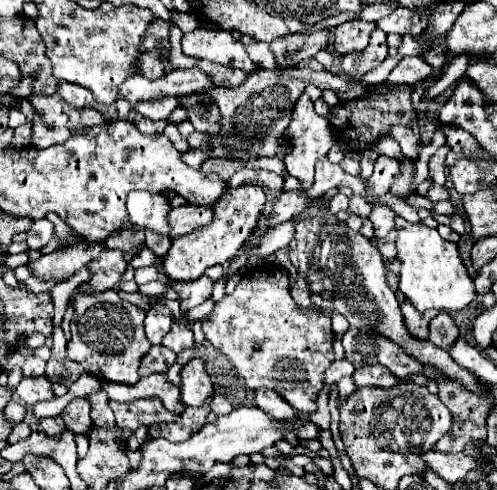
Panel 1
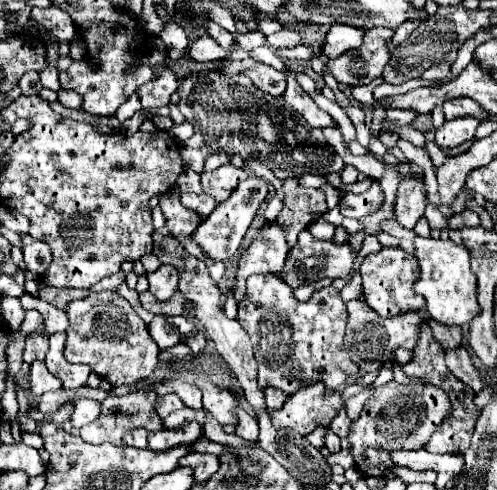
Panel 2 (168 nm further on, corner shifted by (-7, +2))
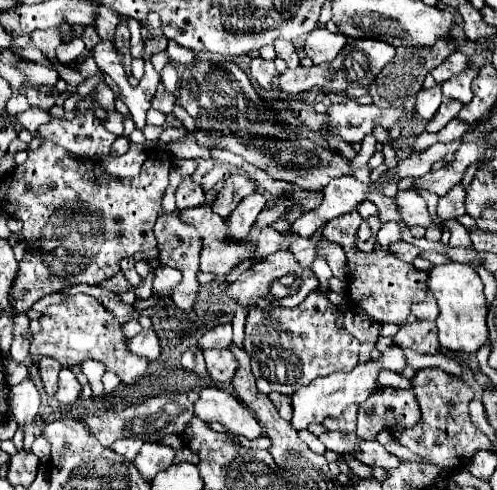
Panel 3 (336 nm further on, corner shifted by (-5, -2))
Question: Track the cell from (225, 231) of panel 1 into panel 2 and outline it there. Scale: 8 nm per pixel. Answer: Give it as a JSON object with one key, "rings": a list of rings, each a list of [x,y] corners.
{"rings":[[[249,176],[247,180],[243,180],[243,184],[239,184],[239,188],[235,188],[235,192],[231,194],[231,200],[217,204],[217,208],[203,220],[203,224],[199,224],[199,228],[195,230],[195,240],[203,246],[203,250],[207,252],[209,258],[213,260],[229,260],[237,254],[241,240],[247,232],[247,228],[253,222],[255,212],[259,210],[261,202],[267,196],[267,182],[257,178],[257,176]]]}

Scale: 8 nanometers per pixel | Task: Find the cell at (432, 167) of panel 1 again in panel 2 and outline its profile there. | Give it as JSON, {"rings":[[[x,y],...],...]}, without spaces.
{"rings":[[[463,116],[463,118],[447,120],[441,128],[437,128],[435,142],[441,148],[455,148],[455,146],[463,144],[465,140],[471,140],[473,138],[479,122],[481,120],[475,118],[475,116]]]}

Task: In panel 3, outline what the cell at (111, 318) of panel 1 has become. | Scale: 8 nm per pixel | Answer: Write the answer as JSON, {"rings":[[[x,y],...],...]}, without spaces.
{"rings":[[[87,294],[69,296],[63,304],[49,306],[39,318],[41,332],[33,338],[31,356],[49,356],[63,366],[83,364],[85,360],[97,360],[105,368],[119,376],[121,384],[137,382],[149,368],[149,360],[129,352],[127,336],[123,334],[123,322],[119,322],[97,298]]]}

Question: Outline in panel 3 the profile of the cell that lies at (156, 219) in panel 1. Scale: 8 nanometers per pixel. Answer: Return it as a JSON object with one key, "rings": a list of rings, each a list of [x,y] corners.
{"rings":[[[209,204],[197,208],[177,210],[185,224],[199,230],[201,236],[201,272],[227,274],[239,262],[255,254],[255,242],[249,240],[229,240],[225,234],[225,222],[217,216]]]}

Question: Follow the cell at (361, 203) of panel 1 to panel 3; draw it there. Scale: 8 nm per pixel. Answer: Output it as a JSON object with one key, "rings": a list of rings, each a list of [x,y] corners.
{"rings":[[[357,210],[347,212],[345,216],[337,216],[337,220],[329,220],[323,228],[323,236],[329,240],[339,242],[347,252],[347,266],[349,266],[349,298],[353,298],[353,308],[359,308],[367,312],[369,318],[387,324],[387,322],[401,322],[409,316],[409,306],[415,302],[425,300],[427,294],[427,274],[423,270],[417,270],[413,264],[401,262],[396,257],[379,251],[378,253],[366,254],[355,244],[355,234],[361,224],[361,216]]]}

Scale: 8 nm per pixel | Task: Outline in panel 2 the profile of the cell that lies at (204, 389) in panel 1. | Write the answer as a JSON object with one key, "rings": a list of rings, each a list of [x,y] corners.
{"rings":[[[209,386],[205,390],[201,390],[203,394],[203,408],[213,414],[213,418],[225,426],[225,424],[237,424],[237,416],[235,416],[235,408],[237,408],[237,398],[229,392],[223,390],[219,386]]]}

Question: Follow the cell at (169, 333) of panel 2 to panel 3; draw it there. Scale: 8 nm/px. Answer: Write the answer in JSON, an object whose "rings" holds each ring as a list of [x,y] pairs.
{"rings":[[[155,328],[143,330],[135,338],[131,338],[129,340],[129,350],[135,352],[135,354],[139,354],[139,356],[145,356],[149,360],[159,358],[159,354],[161,354],[161,342],[159,342],[159,336],[157,336]]]}

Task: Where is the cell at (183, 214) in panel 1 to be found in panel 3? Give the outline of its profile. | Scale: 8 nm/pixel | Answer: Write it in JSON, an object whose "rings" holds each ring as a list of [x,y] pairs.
{"rings":[[[185,178],[177,192],[175,192],[175,198],[177,198],[177,208],[193,208],[193,206],[201,206],[205,204],[205,194],[201,190],[201,186],[193,184],[191,178]]]}

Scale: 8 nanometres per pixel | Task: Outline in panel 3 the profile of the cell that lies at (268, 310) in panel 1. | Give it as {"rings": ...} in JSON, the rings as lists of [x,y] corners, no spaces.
{"rings":[[[311,292],[295,308],[259,308],[251,306],[245,324],[245,350],[251,356],[257,390],[263,394],[293,394],[299,386],[309,384],[331,372],[349,372],[357,366],[359,342],[337,324],[339,308],[327,294]]]}

